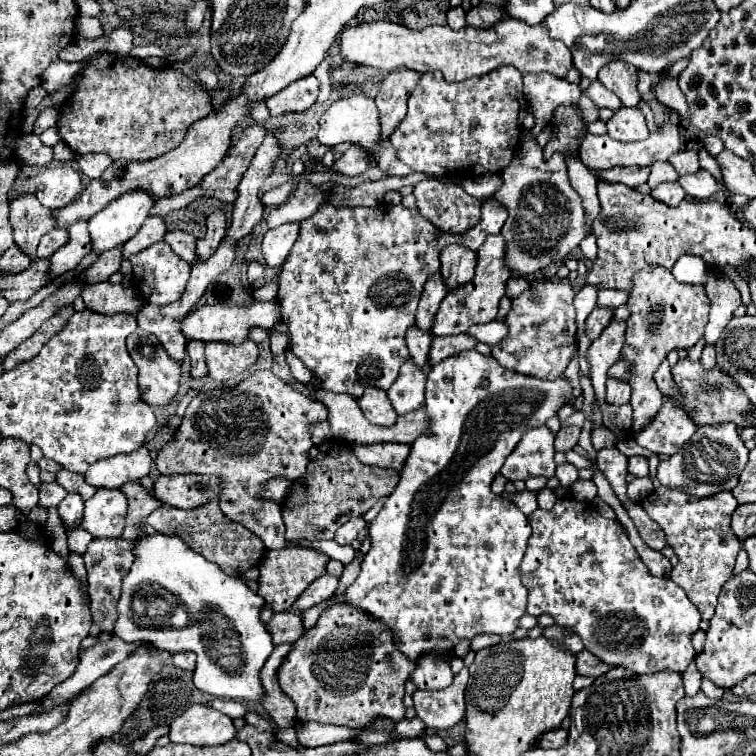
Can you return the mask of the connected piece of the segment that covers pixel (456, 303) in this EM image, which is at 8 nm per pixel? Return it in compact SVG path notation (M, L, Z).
M501 234L487 236L483 246L477 250L475 276L469 282L449 290L447 298L441 302L435 314L435 322L431 324L431 334L433 336L455 336L455 334L467 332L475 324L493 322L497 316L499 300L505 296L505 286L509 278L511 278L511 270L505 266L505 238Z

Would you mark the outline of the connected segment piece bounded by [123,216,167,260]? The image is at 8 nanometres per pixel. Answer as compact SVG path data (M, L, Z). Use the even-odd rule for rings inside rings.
M145 218L143 226L139 228L139 232L135 234L135 238L131 238L129 242L123 244L123 260L129 260L129 256L139 254L141 250L149 248L155 242L161 242L165 236L165 222L163 218Z

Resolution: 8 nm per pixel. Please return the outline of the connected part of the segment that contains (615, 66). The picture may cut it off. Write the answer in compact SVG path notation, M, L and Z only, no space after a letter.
M609 62L599 70L599 82L615 92L625 106L637 106L643 98L637 90L637 68L627 62Z

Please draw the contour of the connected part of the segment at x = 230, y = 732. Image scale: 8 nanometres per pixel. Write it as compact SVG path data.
M207 704L189 706L171 724L169 738L175 744L191 746L219 746L235 738L233 720Z

